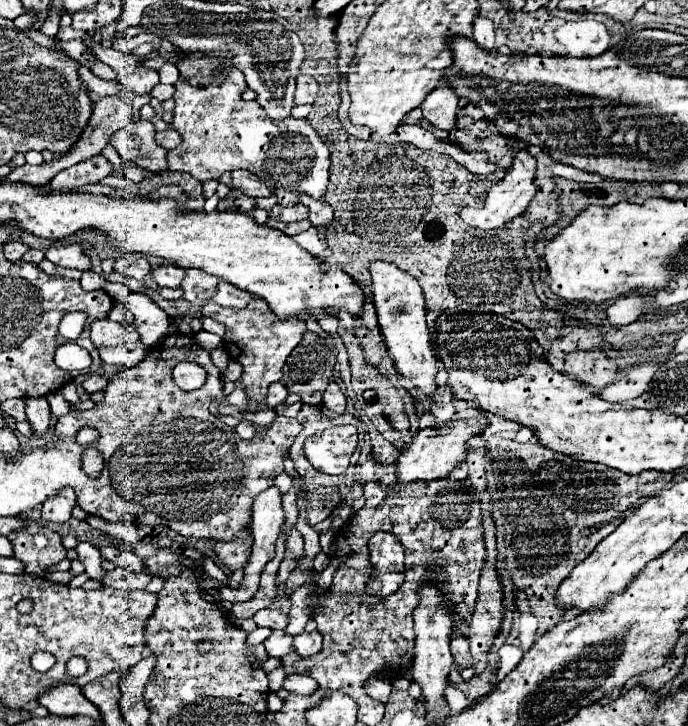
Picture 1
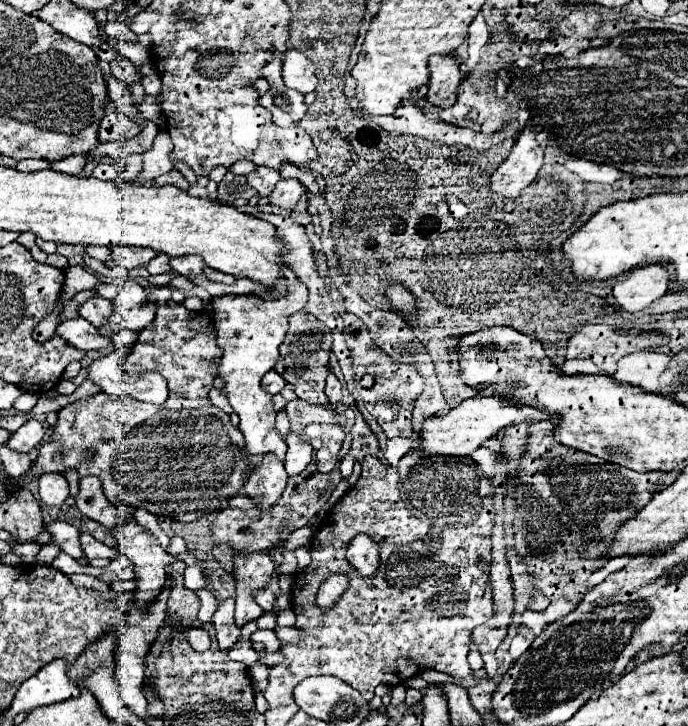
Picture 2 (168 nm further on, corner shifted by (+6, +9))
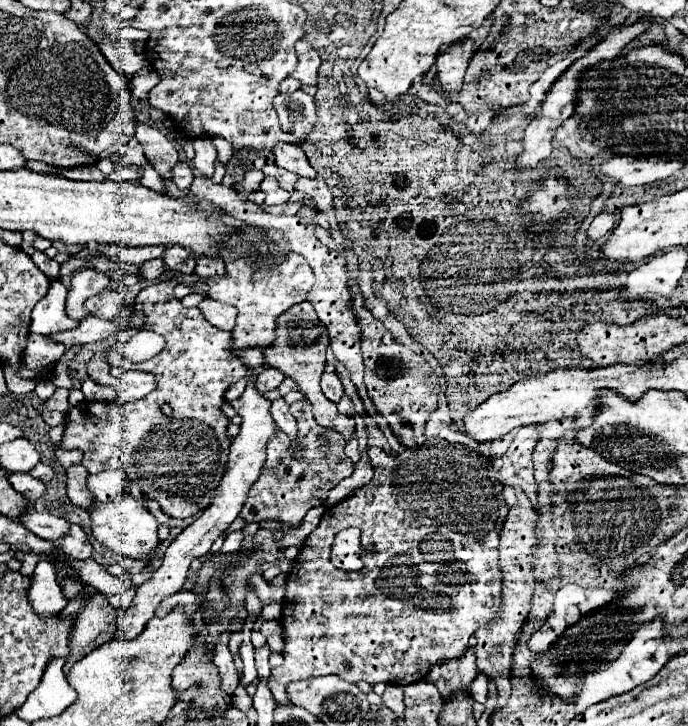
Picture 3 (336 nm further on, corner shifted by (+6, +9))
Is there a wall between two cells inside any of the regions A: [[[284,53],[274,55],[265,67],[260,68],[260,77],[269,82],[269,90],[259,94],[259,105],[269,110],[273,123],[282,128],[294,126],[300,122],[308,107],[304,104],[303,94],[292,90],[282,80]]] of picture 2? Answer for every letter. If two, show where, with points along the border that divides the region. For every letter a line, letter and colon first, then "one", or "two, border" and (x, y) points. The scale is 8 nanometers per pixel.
A: one

